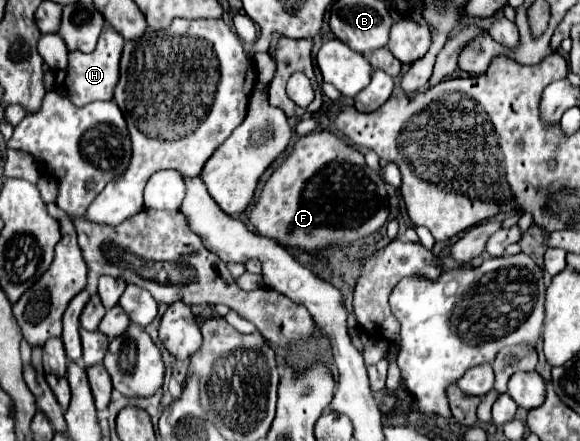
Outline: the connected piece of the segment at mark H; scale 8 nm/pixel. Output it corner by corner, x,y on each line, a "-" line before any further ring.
107,25
103,29
99,43
97,43
97,49
93,53
69,52
63,91
75,105
83,107
83,105
93,103
93,101
113,99
113,87
117,85
117,79
119,79
119,57
121,57
123,43
125,43
123,37
111,25

